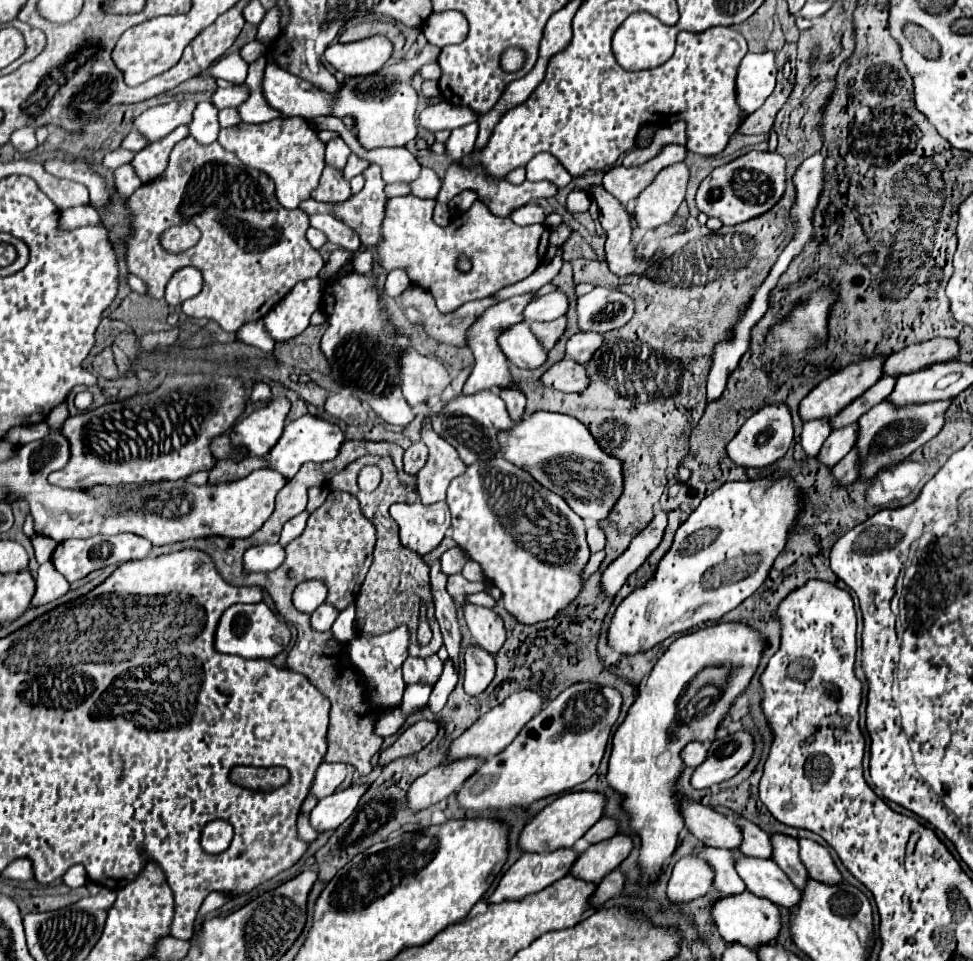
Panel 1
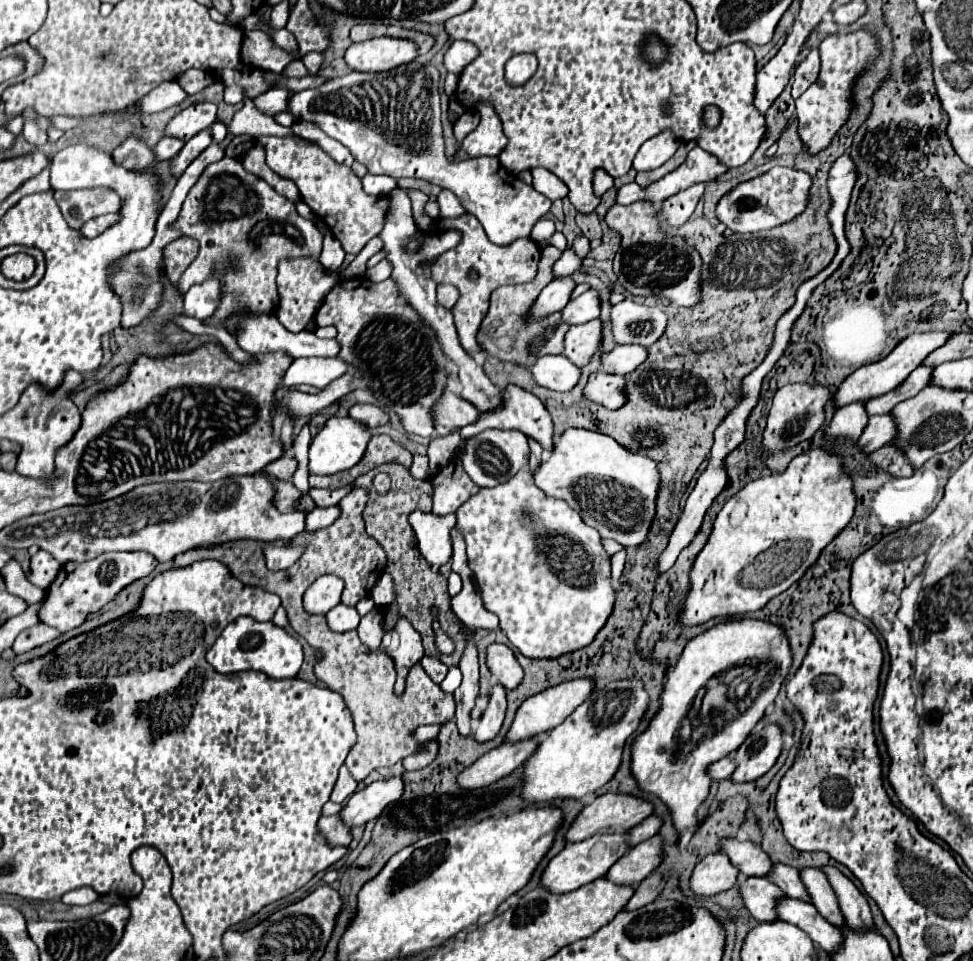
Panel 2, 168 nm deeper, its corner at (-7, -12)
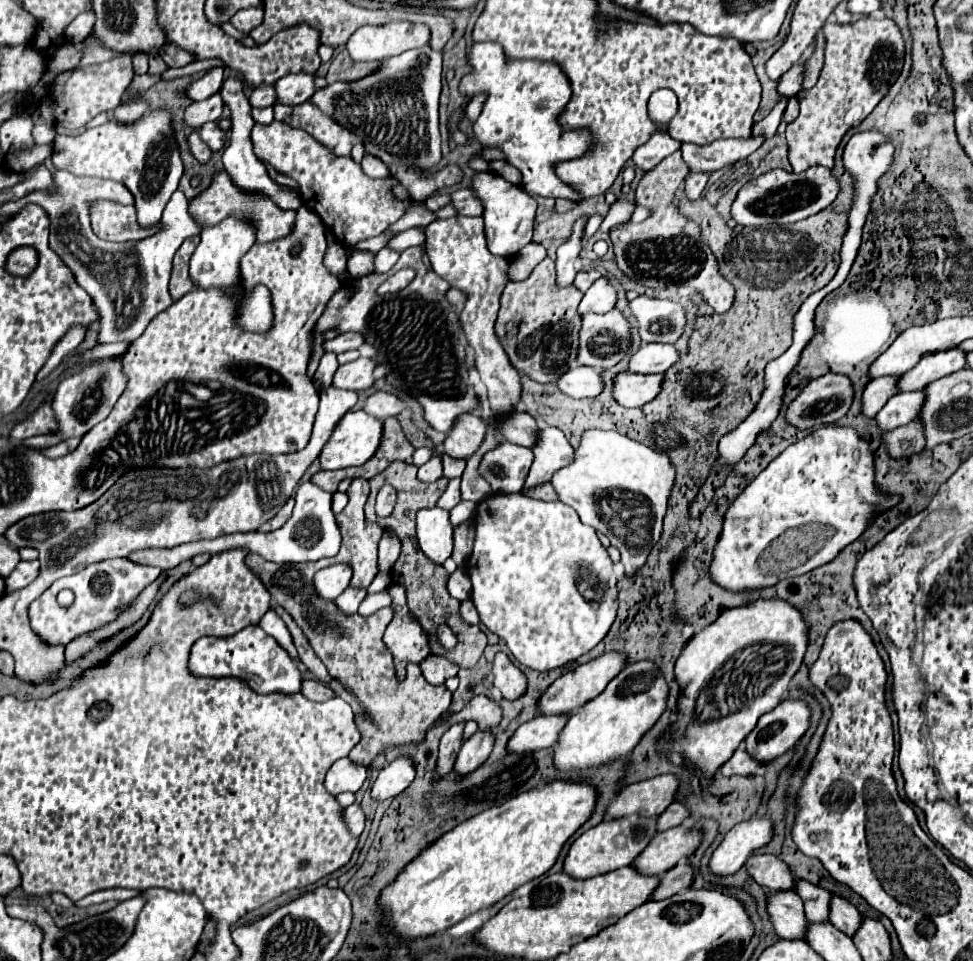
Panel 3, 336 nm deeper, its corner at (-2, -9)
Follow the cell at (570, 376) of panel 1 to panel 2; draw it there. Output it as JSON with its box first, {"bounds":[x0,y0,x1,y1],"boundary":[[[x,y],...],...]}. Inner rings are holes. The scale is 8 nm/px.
{"bounds":[585,374,627,410],"boundary":[[[591,374],[587,386],[585,386],[585,396],[593,402],[603,404],[609,410],[617,410],[627,402],[625,394],[625,376],[615,376],[615,374]]]}

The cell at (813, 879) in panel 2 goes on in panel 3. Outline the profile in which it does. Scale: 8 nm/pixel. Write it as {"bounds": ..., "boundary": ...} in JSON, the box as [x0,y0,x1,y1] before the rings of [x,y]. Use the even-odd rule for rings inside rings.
{"bounds":[828,893,860,935],"boundary":[[[832,893],[832,899],[830,899],[830,915],[828,915],[828,919],[836,929],[844,931],[846,935],[852,935],[860,927],[858,909],[850,901],[846,901],[844,897],[840,897],[836,893]]]}

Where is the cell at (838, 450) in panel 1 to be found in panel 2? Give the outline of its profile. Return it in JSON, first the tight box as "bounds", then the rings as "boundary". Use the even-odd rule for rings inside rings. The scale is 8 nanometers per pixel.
{"bounds":[859,414,897,452],"boundary":[[[881,414],[881,416],[871,416],[865,432],[859,438],[859,446],[865,452],[875,452],[877,448],[889,444],[897,436],[897,426],[893,424],[893,414]]]}

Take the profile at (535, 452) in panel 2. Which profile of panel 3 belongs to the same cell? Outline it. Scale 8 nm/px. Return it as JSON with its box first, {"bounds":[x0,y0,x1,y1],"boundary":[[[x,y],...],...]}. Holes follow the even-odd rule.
{"bounds":[522,483,558,499],"boundary":[[[542,483],[542,485],[536,485],[536,487],[526,487],[526,489],[522,489],[522,491],[524,491],[526,495],[530,495],[530,497],[536,497],[536,499],[558,499],[550,483],[546,483],[546,485]]]}

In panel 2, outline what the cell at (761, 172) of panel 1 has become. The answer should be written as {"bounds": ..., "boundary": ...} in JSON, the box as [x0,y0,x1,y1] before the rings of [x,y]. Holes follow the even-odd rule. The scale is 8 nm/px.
{"bounds":[717,166,811,234],"boundary":[[[775,166],[769,172],[749,182],[743,182],[735,190],[725,194],[717,204],[717,218],[723,224],[727,224],[727,228],[741,234],[769,230],[785,224],[787,220],[793,220],[805,210],[805,204],[809,204],[809,188],[811,188],[811,176],[807,172]]]}

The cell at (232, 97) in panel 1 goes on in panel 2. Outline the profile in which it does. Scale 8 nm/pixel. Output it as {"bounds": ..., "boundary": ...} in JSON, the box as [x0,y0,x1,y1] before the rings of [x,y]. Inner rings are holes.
{"bounds":[253,88,293,116],"boundary":[[[271,88],[269,92],[261,94],[259,98],[255,98],[253,102],[257,104],[257,108],[269,116],[275,116],[279,112],[285,112],[289,106],[289,96],[293,92],[287,88]]]}

